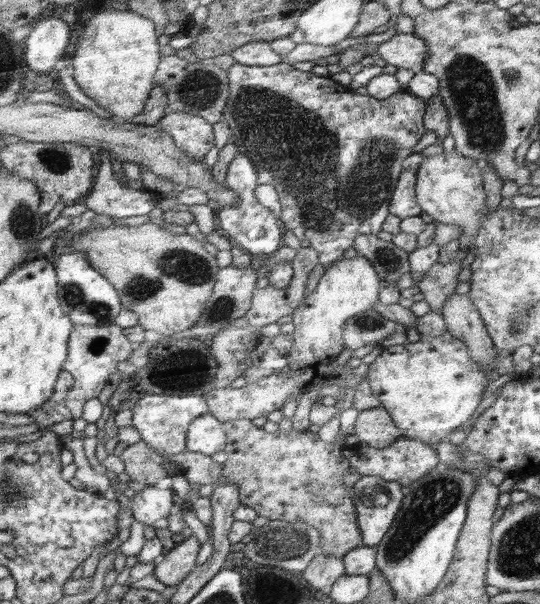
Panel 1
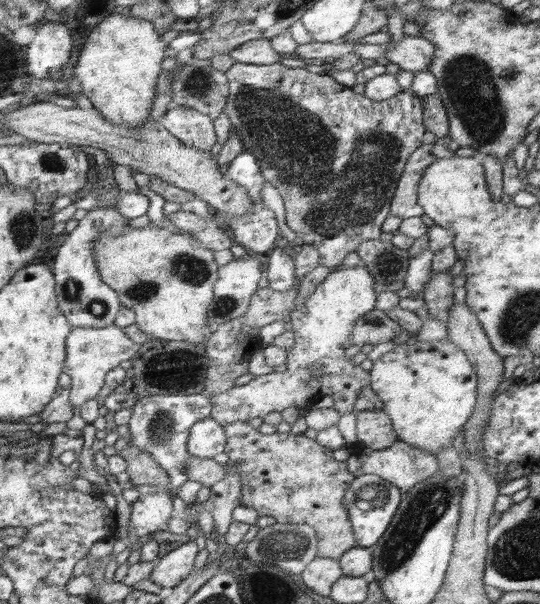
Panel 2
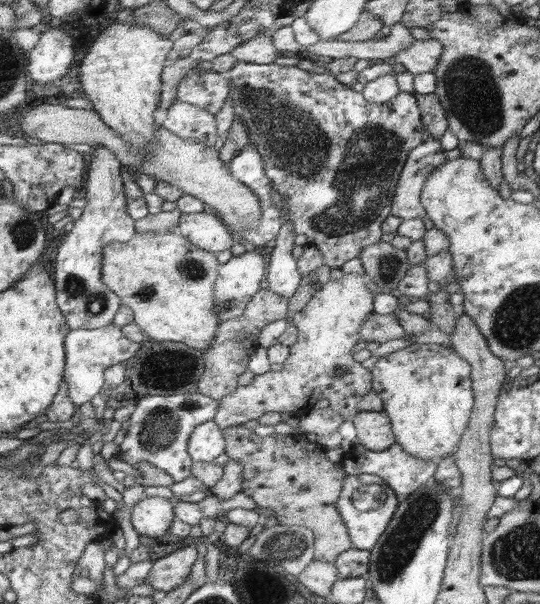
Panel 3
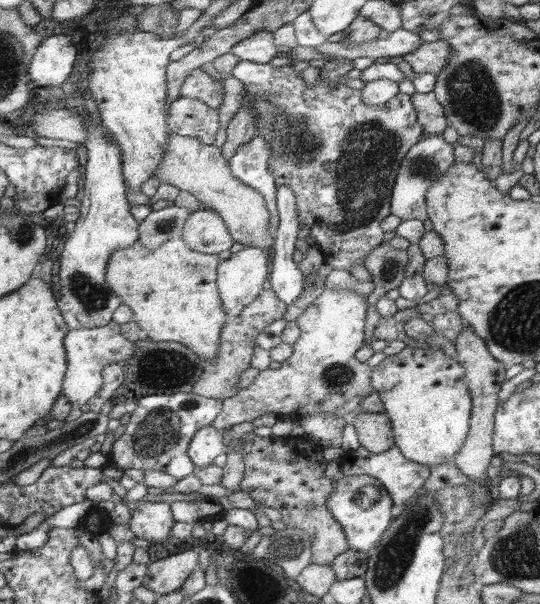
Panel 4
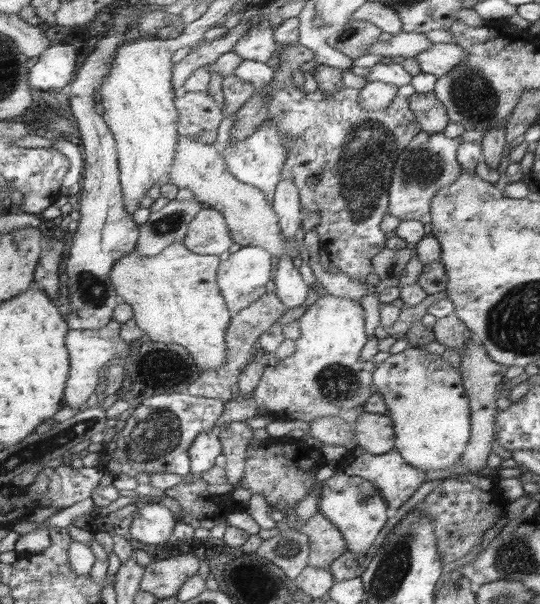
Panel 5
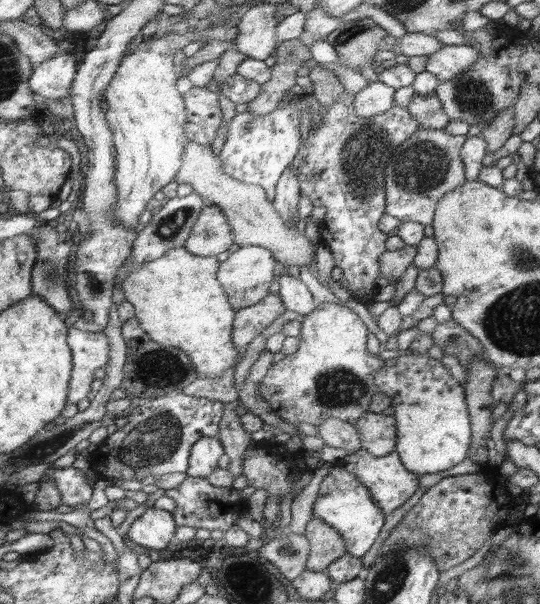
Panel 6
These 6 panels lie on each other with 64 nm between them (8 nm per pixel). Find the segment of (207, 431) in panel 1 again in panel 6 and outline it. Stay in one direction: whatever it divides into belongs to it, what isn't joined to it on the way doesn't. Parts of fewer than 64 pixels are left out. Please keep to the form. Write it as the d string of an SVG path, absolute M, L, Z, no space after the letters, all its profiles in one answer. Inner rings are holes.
M203 437L194 443L192 457L189 459L187 475L208 478L218 468L218 458L224 454L224 448L217 437Z

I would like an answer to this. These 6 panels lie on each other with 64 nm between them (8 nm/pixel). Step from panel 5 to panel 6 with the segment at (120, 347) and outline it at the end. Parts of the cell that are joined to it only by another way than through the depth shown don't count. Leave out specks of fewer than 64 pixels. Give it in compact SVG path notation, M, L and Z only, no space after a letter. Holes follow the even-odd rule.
M68 328L68 346L72 352L72 378L68 387L68 402L78 404L92 390L94 371L104 367L110 358L110 343L104 332L88 332Z

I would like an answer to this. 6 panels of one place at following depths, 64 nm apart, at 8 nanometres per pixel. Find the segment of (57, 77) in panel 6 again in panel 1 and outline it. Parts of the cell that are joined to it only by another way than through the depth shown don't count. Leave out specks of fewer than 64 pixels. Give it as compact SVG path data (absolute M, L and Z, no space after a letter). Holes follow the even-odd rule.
M40 16L31 26L30 34L22 41L26 44L26 64L32 72L48 75L58 60L64 58L70 28L65 20L56 16Z

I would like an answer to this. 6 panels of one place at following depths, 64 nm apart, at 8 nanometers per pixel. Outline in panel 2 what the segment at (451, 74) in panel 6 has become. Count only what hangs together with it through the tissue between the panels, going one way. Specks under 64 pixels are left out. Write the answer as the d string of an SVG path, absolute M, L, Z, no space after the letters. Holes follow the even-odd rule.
M404 35L400 41L388 47L386 58L392 64L398 64L402 70L417 73L430 70L430 63L433 62L436 52L433 41L422 36Z

